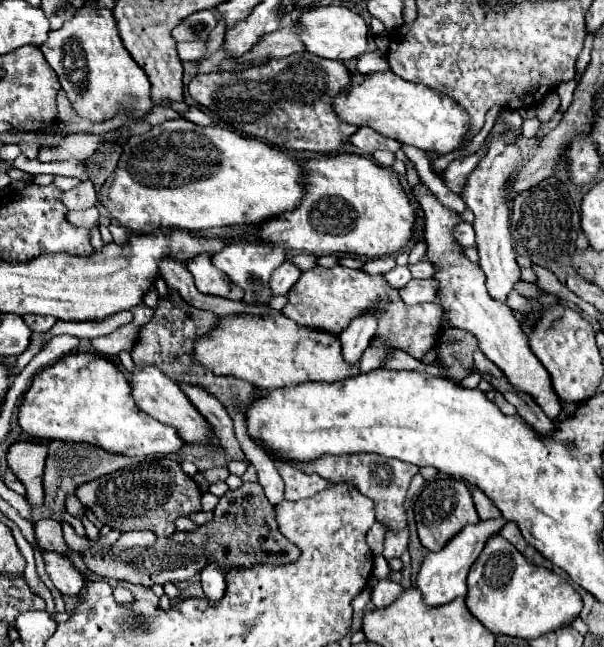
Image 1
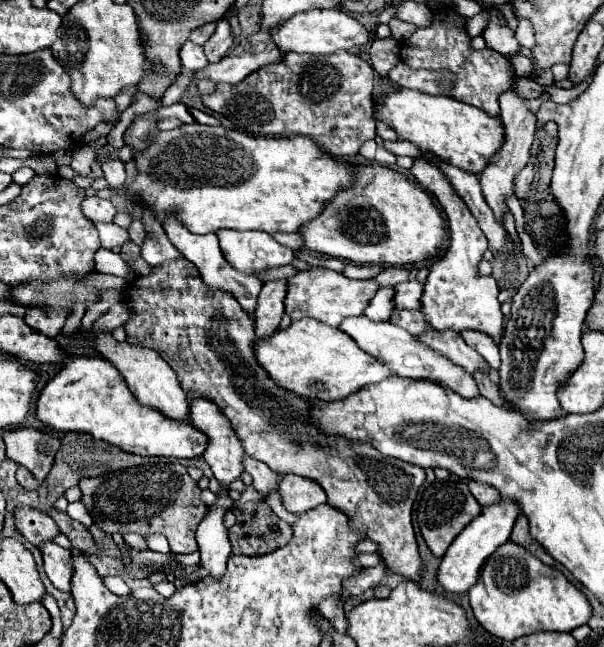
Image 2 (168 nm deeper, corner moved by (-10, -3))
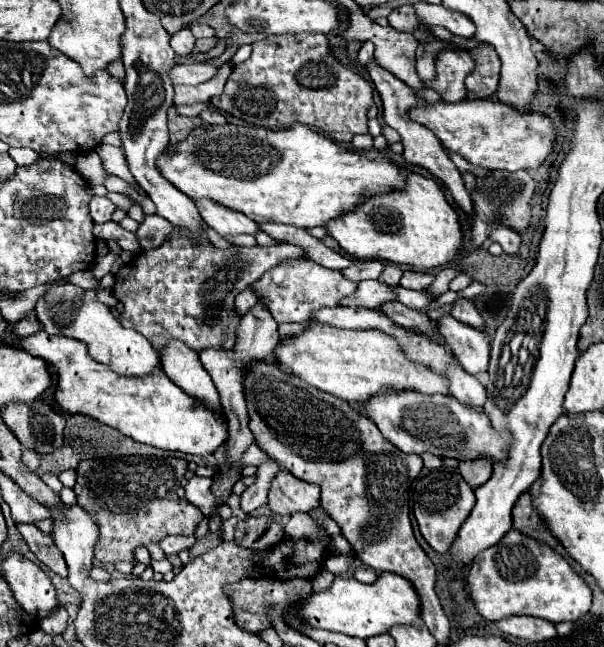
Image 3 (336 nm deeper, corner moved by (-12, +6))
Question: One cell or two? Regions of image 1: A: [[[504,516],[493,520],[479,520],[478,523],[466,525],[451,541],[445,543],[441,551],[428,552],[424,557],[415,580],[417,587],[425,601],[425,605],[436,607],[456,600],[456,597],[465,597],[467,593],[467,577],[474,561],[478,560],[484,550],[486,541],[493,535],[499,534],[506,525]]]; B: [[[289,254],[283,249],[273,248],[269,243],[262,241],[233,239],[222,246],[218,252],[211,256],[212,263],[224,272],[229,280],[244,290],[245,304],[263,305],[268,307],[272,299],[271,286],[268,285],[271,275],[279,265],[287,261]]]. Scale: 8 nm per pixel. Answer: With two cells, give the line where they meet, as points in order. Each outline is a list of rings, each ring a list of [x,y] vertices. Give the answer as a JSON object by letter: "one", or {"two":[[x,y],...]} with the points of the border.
{"A":"one","B":"one"}

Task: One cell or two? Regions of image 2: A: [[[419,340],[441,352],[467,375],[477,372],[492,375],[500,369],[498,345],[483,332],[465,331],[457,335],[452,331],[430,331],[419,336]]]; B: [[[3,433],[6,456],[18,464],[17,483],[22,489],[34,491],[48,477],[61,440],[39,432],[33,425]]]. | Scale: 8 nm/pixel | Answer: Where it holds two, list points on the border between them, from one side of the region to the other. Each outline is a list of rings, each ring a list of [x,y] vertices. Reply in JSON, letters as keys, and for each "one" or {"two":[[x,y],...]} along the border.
{"A":{"two":[[461,335],[463,341],[494,372]]},"B":{"two":[[18,467],[20,465],[25,467],[40,484]]}}

